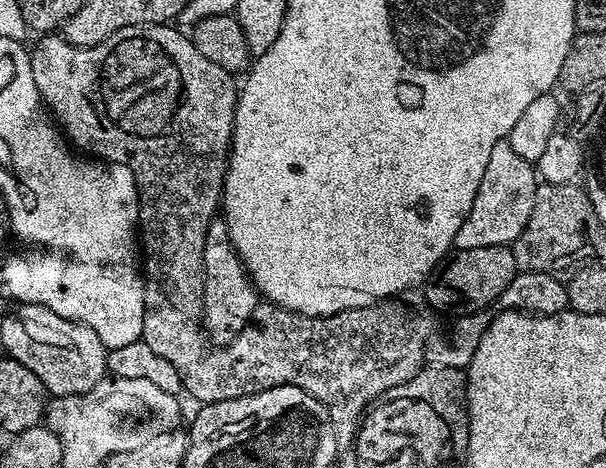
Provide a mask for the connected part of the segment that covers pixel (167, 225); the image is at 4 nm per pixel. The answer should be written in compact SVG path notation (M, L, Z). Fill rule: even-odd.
M136 24L127 26L111 38L99 42L99 46L80 48L65 40L61 34L45 34L40 37L37 45L32 45L29 53L31 74L35 74L35 86L41 95L41 103L51 113L52 119L59 125L60 131L67 137L68 143L74 149L88 154L90 157L104 160L110 164L122 164L131 170L137 180L137 197L139 198L139 244L143 249L143 275L145 278L145 309L143 310L143 330L141 339L155 354L159 354L179 370L182 382L188 381L193 372L193 332L202 332L205 319L203 318L203 292L197 292L197 320L193 320L193 272L203 272L203 254L210 247L209 227L213 224L213 215L218 215L223 204L225 191L225 170L229 162L229 150L233 143L233 119L237 109L239 84L234 73L223 70L223 66L215 66L193 44L188 35L169 24Z

